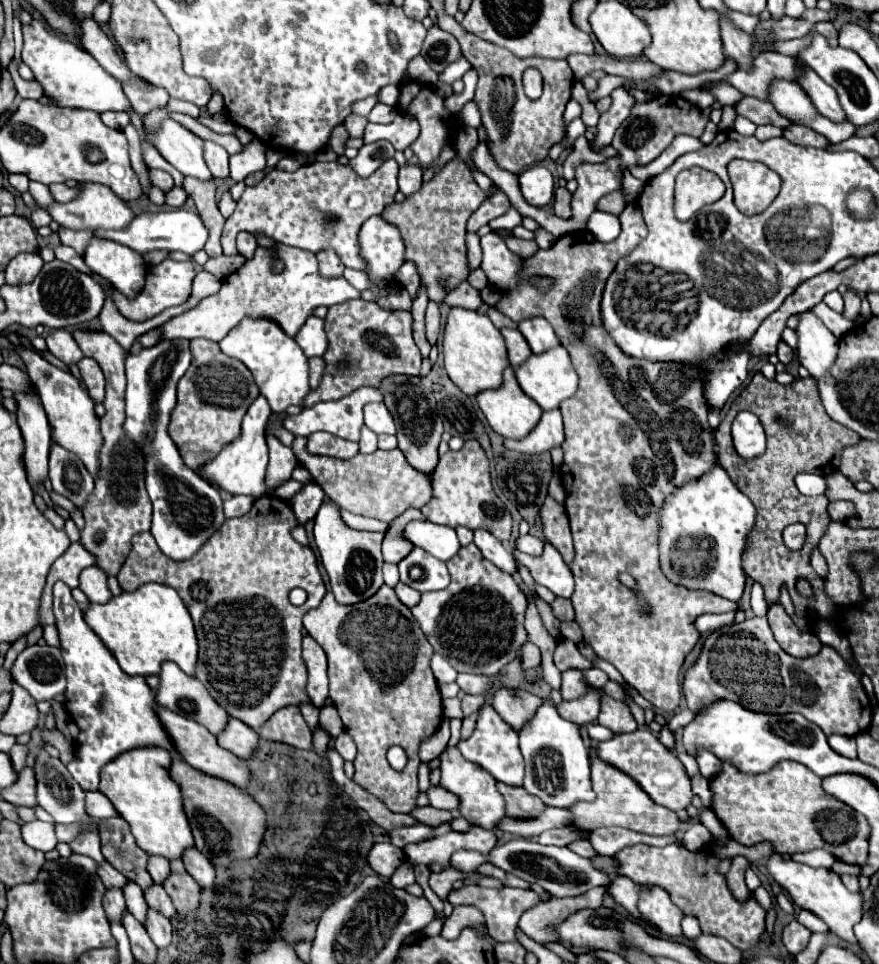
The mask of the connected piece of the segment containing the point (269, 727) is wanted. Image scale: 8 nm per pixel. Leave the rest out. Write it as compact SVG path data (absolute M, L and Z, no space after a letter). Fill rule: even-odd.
M286 706L280 708L270 720L258 730L258 734L264 740L274 740L274 742L284 742L296 748L304 750L314 750L312 744L312 732L302 718L302 712L298 706Z

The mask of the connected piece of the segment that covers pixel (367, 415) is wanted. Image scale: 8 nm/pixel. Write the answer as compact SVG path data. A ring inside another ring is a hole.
M370 402L364 406L364 422L376 434L394 434L394 418L382 402Z

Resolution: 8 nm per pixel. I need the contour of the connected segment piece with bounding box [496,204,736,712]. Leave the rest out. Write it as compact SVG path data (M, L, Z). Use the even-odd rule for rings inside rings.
M630 204L622 212L622 232L612 242L600 242L590 230L572 232L558 238L552 248L538 250L534 256L526 258L524 270L532 276L552 276L556 286L548 292L536 292L530 284L520 284L516 292L502 294L496 308L504 312L514 322L524 318L546 318L556 330L562 346L570 352L572 364L580 376L580 388L576 396L560 404L564 416L566 440L562 444L564 464L560 468L560 480L566 490L566 514L570 518L570 530L574 536L576 558L570 566L576 592L572 594L572 604L576 610L576 622L584 632L584 642L594 648L594 652L608 660L628 684L632 684L648 702L664 712L672 712L680 704L680 678L678 670L686 654L696 646L692 644L692 620L704 612L734 612L736 604L708 590L690 590L670 582L660 568L658 554L658 524L660 510L676 488L682 488L690 480L710 472L718 460L714 454L714 436L708 424L708 400L706 400L706 370L696 364L682 362L648 362L640 358L626 356L608 340L600 324L600 296L608 276L612 274L616 262L628 256L644 238L648 228L644 224L638 206ZM628 572L634 576L640 592L626 588L618 574Z

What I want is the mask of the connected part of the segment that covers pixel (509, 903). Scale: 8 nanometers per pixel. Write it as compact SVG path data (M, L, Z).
M474 882L464 884L460 890L452 890L448 896L452 906L460 906L460 904L468 904L478 908L484 918L486 918L486 926L492 938L496 938L498 942L516 942L516 928L518 928L518 920L520 916L530 910L532 906L540 904L542 898L540 894L536 894L534 890L522 890L522 888L502 888L502 890L494 890L494 888L482 888Z

